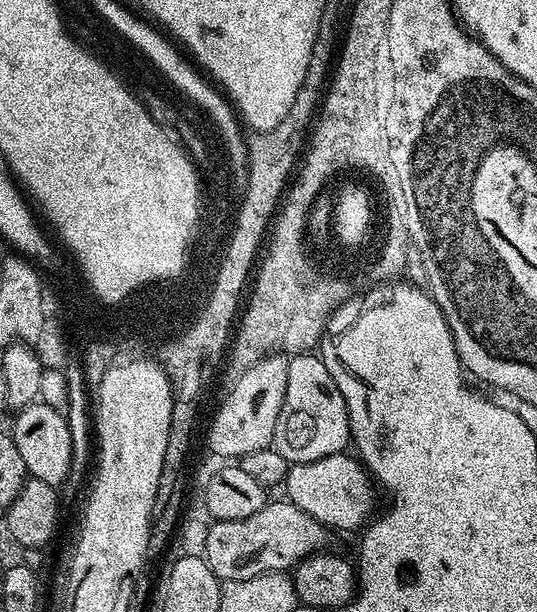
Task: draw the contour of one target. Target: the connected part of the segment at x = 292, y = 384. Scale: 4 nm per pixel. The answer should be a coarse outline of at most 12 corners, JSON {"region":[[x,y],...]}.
{"region":[[293,355],[271,447],[289,465],[345,451],[346,398]]}

